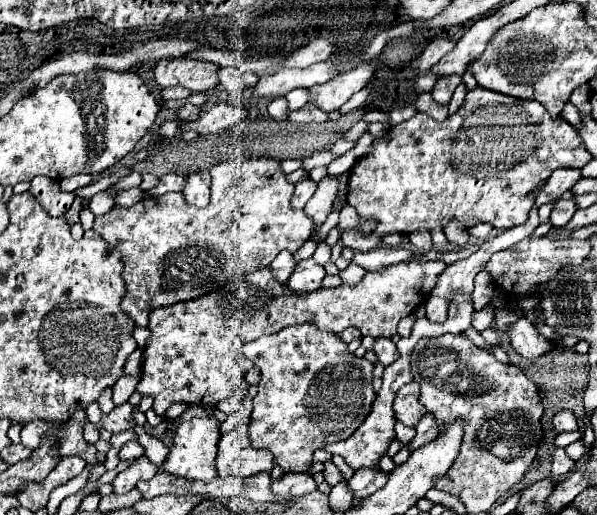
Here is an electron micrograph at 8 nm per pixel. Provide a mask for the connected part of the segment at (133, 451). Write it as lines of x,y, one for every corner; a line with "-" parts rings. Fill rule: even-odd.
130,440
120,450
120,460
134,460
134,458
140,458
140,456
144,456
144,446
138,440

